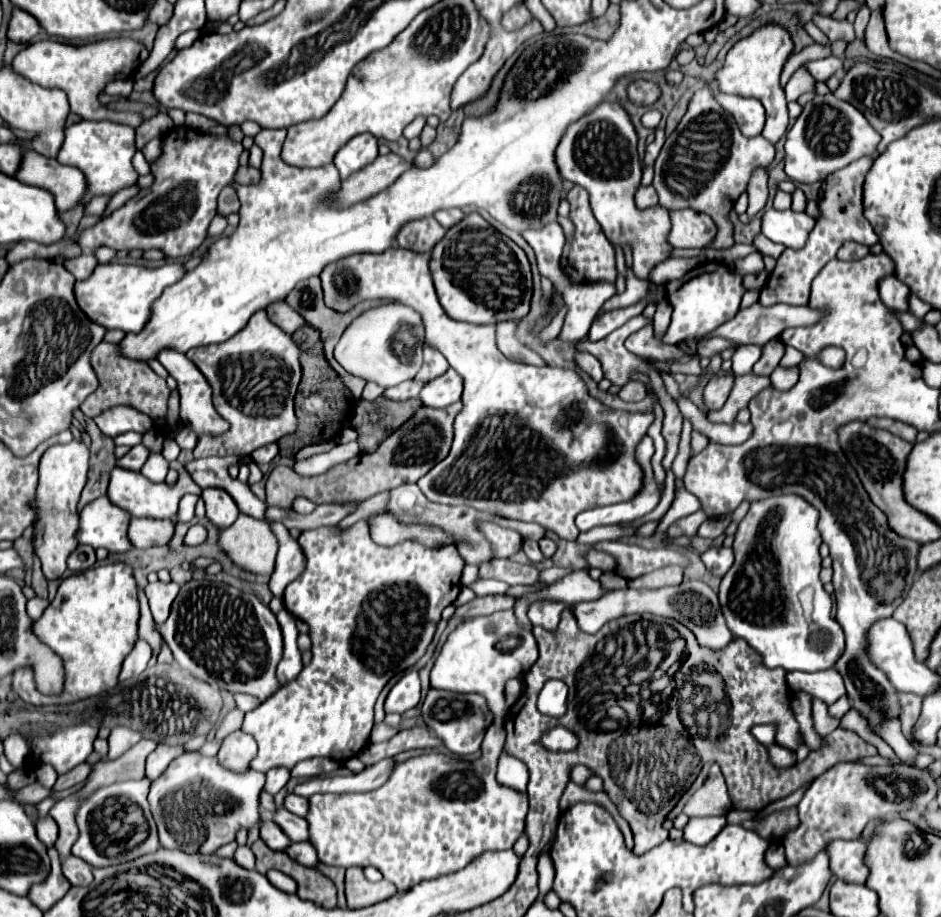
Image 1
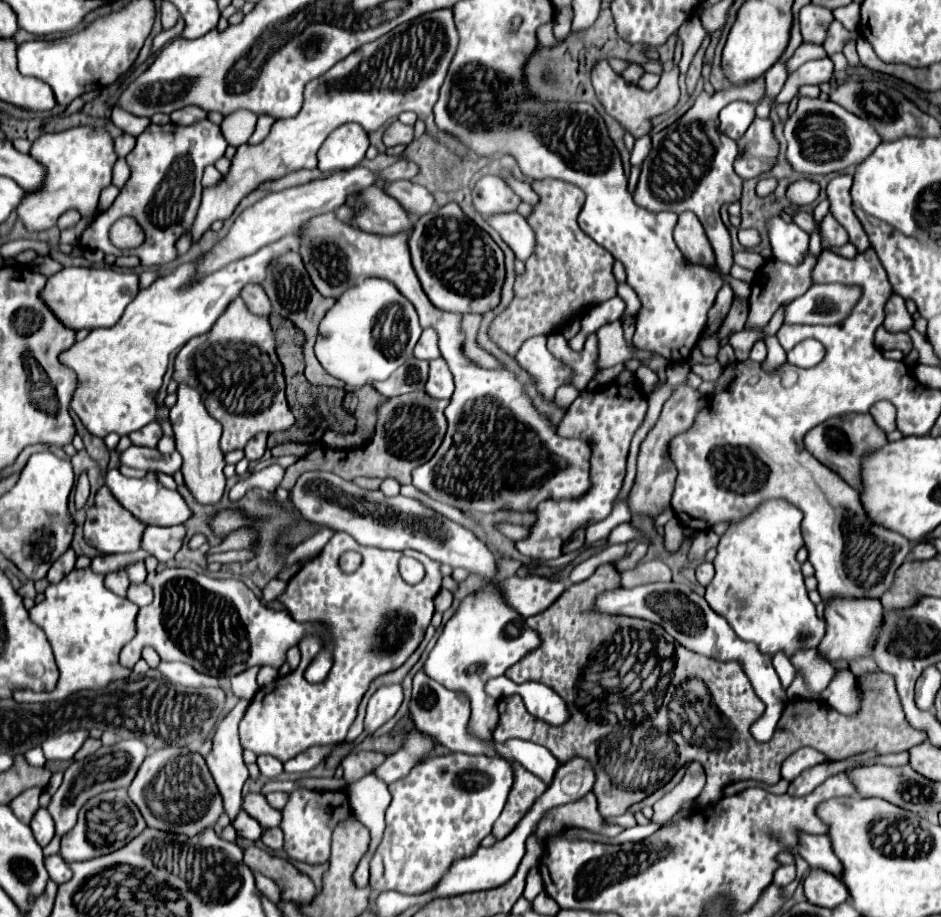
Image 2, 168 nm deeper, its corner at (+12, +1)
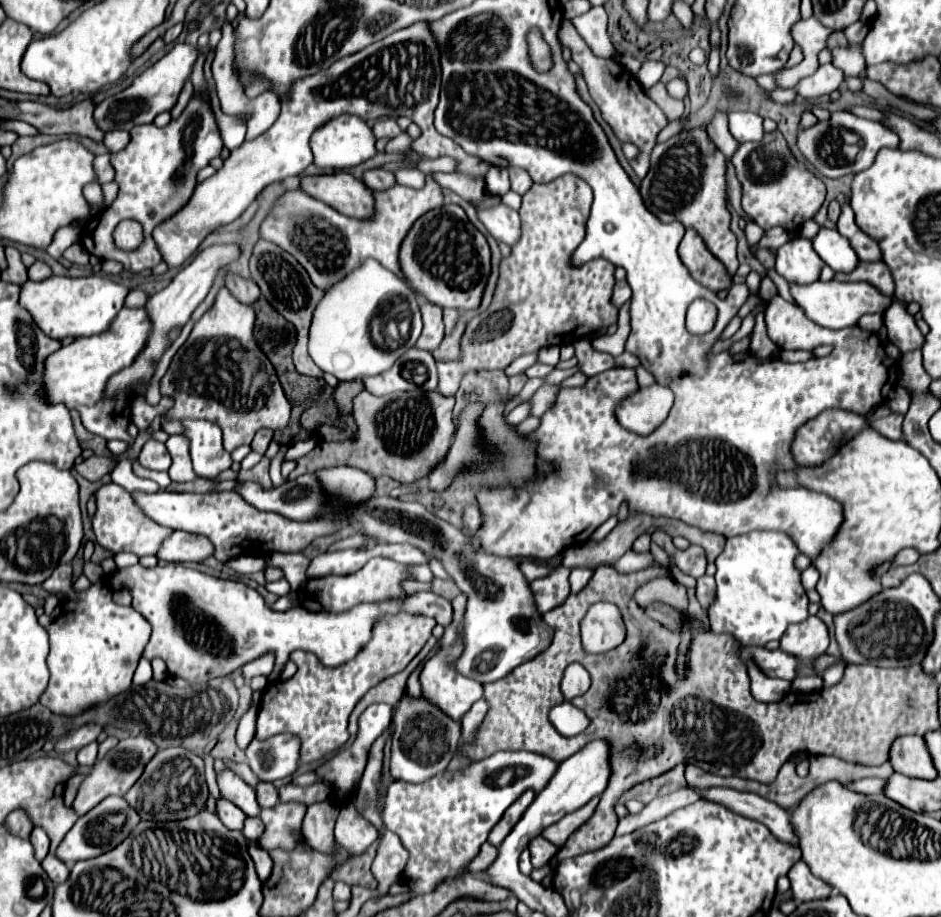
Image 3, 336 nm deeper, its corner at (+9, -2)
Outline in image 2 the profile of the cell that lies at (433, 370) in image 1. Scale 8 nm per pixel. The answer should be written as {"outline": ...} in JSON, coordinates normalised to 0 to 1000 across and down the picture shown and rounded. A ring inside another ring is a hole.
{"outline":[[[451,358],[442,379],[440,379],[440,388],[448,390],[448,393],[461,393],[468,390],[468,382],[465,382],[465,364],[461,362],[461,358]]]}

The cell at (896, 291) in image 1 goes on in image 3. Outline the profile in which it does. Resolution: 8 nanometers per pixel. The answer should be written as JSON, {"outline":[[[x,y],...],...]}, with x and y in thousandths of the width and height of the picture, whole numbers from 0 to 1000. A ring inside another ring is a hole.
{"outline":[[[949,328],[947,335],[938,344],[938,350],[940,350],[943,363],[945,363],[945,372],[949,376],[953,376],[957,381],[957,385],[974,381],[974,378],[981,376],[983,368],[977,361],[977,357],[972,352],[972,346],[964,341],[960,330]]]}

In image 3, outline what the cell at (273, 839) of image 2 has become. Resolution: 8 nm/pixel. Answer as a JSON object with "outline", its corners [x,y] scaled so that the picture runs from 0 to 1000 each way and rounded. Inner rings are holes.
{"outline":[[[262,891],[260,893],[260,904],[258,911],[265,917],[275,917],[279,913],[279,895],[275,891]]]}

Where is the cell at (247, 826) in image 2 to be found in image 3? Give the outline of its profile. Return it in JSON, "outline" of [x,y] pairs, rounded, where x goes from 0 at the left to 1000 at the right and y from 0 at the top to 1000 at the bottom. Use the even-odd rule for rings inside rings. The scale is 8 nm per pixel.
{"outline":[[[233,871],[233,874],[231,874],[231,887],[233,887],[235,897],[237,897],[241,904],[258,906],[258,897],[260,897],[260,891],[262,891],[262,889],[258,889],[258,884],[256,884],[254,880],[250,880],[245,874]]]}

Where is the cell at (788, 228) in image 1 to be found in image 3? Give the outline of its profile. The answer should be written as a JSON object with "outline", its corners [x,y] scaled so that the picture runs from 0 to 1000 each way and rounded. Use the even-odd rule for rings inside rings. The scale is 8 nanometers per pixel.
{"outline":[[[845,258],[826,272],[826,298],[832,300],[838,309],[858,309],[858,300],[870,300],[877,287],[864,274],[858,258]]]}

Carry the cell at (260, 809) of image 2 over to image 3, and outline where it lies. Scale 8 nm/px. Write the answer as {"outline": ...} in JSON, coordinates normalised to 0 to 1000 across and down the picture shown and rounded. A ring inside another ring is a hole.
{"outline":[[[237,841],[231,847],[231,854],[233,854],[237,871],[248,874],[252,880],[258,882],[262,891],[275,891],[277,880],[271,871],[271,860],[265,858],[256,847],[252,847],[248,841]]]}

